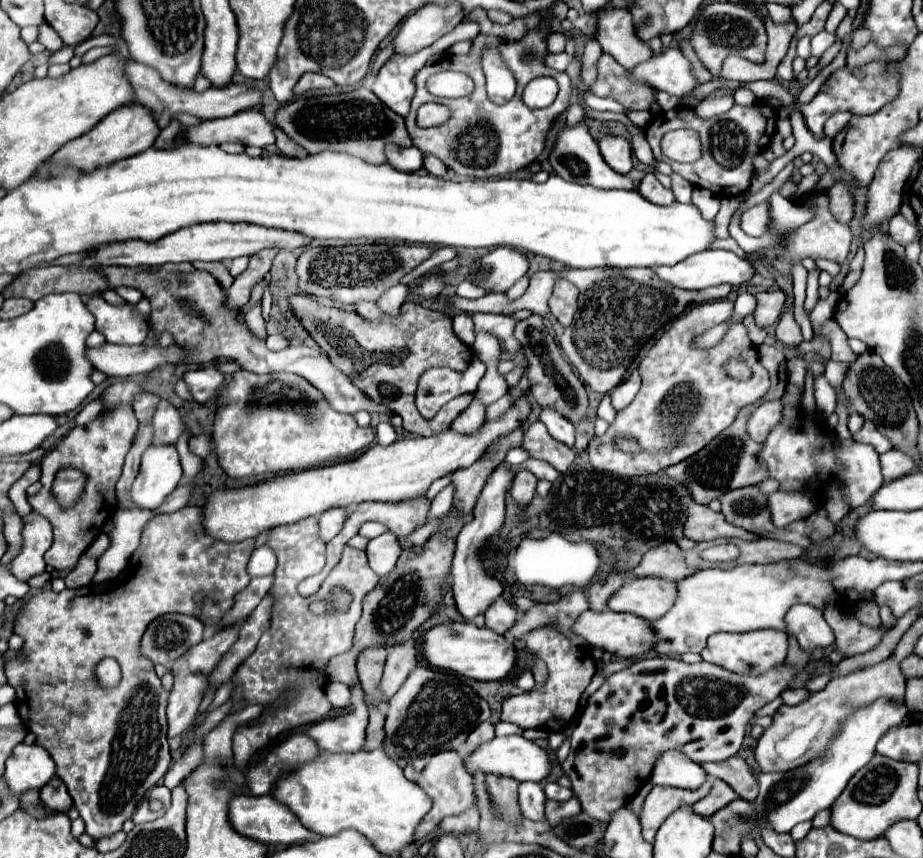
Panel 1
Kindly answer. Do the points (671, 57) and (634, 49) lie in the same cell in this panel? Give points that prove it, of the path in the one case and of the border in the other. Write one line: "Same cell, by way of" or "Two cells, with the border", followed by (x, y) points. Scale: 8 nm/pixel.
Two cells, with the border (629, 73), (632, 71), (632, 68), (638, 67), (641, 63), (644, 63), (646, 60), (652, 59), (656, 54)

